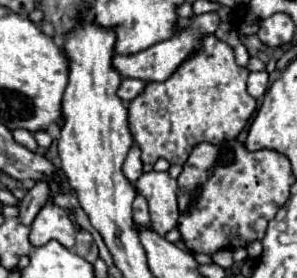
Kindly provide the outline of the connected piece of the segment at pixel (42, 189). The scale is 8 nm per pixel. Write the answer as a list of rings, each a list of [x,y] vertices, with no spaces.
[[[45,181],[35,183],[35,187],[25,195],[25,199],[19,205],[19,217],[23,225],[31,225],[33,219],[37,217],[37,213],[41,211],[41,207],[47,203],[49,199],[49,185]]]

